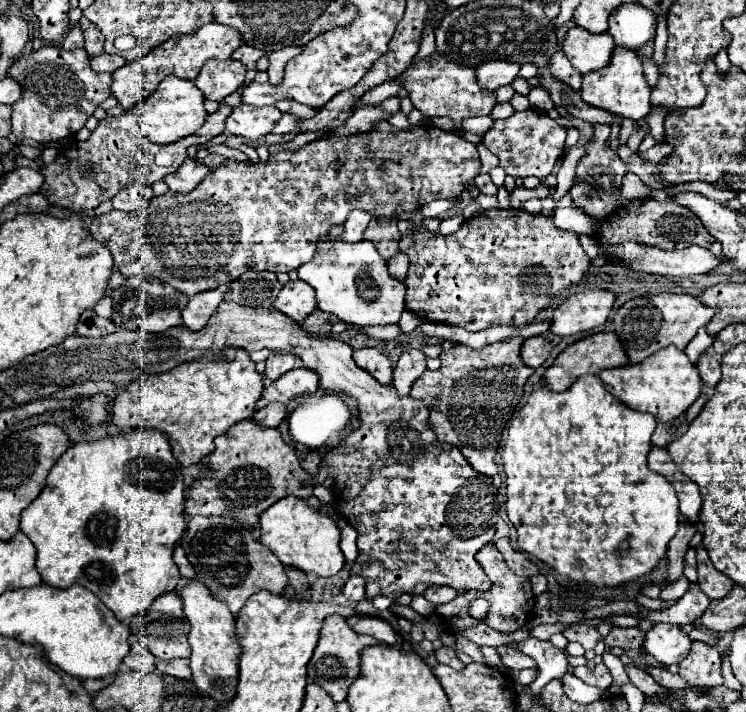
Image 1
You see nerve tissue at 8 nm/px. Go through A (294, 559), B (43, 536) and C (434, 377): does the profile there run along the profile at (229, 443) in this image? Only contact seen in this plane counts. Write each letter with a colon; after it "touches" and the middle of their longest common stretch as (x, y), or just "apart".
A: touches (276, 502)
B: touches (184, 503)
C: apart

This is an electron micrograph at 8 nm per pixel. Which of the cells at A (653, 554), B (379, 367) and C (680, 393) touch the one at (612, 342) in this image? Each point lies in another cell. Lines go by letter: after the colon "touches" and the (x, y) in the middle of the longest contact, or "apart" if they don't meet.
A: touches (570, 386)
B: apart
C: touches (614, 367)

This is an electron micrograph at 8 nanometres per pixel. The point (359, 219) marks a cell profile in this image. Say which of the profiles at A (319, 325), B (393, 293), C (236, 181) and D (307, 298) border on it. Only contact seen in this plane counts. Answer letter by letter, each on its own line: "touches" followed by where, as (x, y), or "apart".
A: apart
B: touches (350, 242)
C: touches (357, 209)
D: apart

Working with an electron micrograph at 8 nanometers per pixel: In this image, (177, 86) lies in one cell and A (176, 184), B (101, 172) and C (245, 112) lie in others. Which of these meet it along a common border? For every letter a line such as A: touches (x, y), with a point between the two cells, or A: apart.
A: apart
B: touches (183, 137)
C: apart

